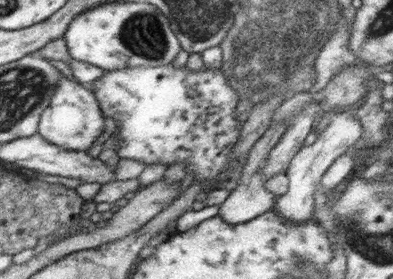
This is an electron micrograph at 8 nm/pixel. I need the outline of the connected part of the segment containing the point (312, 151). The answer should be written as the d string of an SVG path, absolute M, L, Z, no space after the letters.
M343 108L334 113L333 118L326 128L318 134L316 140L308 146L300 147L291 157L286 175L288 178L288 189L285 194L275 198L273 210L285 221L292 223L306 223L313 221L312 210L314 199L313 192L319 187L321 175L337 156L344 154L346 150L356 143L363 134L361 123L354 117L354 111Z

